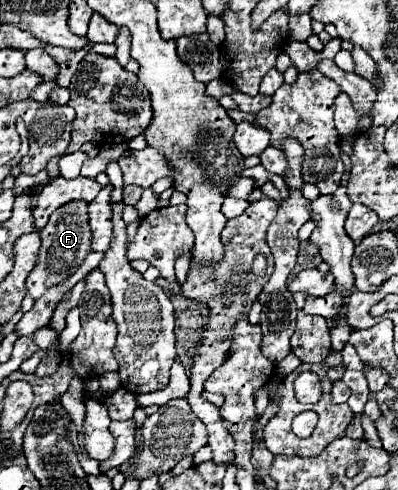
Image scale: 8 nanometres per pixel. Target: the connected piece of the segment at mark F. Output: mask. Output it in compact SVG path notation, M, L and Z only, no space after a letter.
M69 201L65 205L61 205L47 221L47 225L39 231L41 237L41 249L39 249L39 257L37 263L33 267L33 271L29 273L25 285L27 285L27 293L33 299L39 299L45 295L45 291L49 291L51 287L61 285L63 281L67 281L75 271L77 265L83 263L83 259L91 253L91 227L89 227L89 215L87 215L87 203L85 201Z

